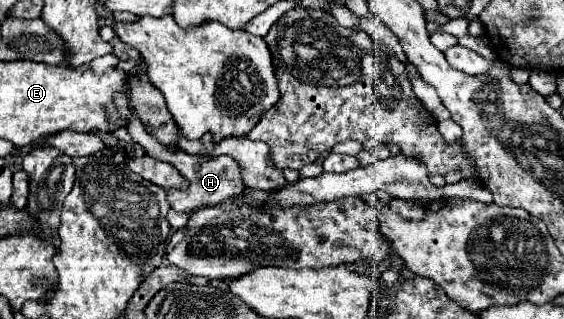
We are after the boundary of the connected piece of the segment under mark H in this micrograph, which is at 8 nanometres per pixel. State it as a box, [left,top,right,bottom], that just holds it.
[115,93,243,213]

